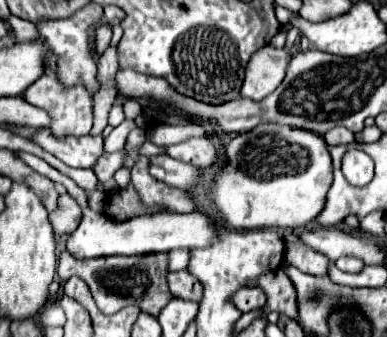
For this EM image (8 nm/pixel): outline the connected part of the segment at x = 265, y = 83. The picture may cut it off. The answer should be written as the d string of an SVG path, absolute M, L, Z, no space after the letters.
M265 46L253 54L247 64L241 96L251 100L263 100L269 96L285 78L291 52L287 48Z

